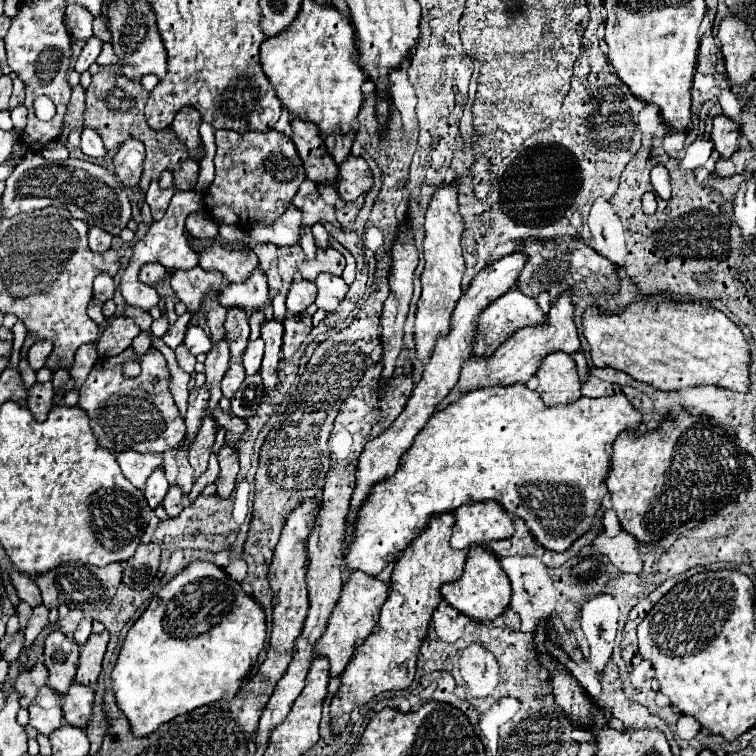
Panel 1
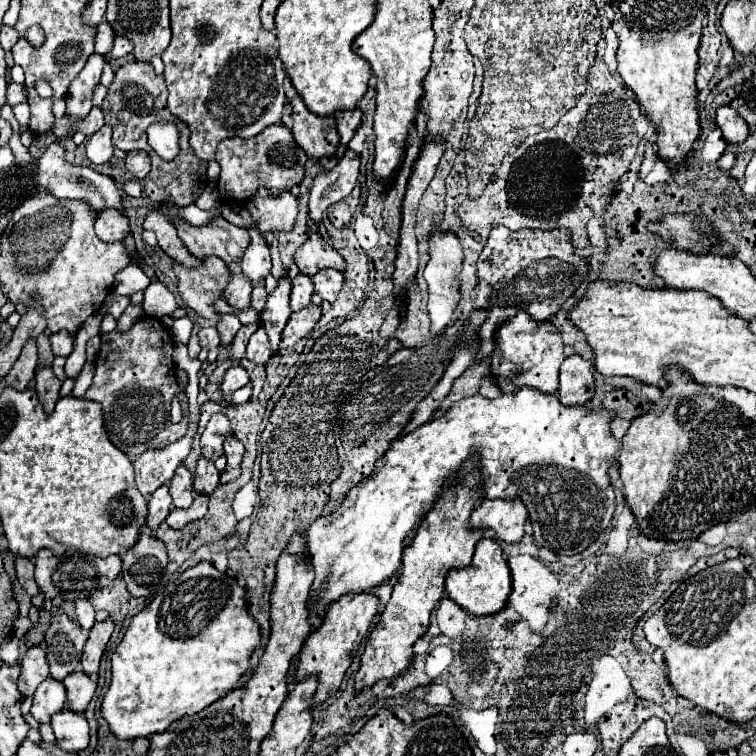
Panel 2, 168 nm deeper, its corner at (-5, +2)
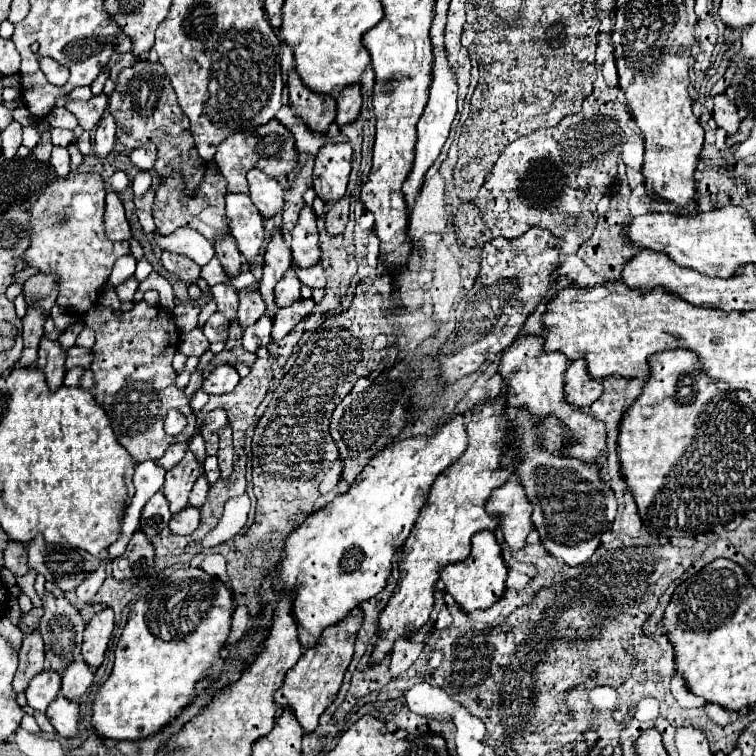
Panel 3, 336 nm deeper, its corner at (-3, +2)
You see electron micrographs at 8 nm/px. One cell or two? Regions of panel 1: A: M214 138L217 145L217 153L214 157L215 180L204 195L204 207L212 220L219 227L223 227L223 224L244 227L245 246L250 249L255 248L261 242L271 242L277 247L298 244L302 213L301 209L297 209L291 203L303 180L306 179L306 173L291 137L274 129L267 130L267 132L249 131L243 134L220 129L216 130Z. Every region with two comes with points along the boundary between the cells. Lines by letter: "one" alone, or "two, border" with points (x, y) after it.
A: two, border (290, 203), (273, 222), (252, 221), (245, 228)

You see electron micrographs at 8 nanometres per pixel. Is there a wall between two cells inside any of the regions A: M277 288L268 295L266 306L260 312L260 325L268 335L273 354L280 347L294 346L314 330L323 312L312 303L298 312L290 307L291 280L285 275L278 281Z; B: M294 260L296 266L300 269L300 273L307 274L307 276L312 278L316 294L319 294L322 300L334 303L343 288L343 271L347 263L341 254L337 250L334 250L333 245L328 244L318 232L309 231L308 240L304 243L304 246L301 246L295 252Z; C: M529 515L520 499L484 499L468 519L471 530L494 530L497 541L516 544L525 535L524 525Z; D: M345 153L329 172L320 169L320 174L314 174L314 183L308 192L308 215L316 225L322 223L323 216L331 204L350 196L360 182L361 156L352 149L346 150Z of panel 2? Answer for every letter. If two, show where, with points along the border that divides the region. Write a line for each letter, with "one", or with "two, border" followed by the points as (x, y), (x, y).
A: two, border (293, 311), (281, 332), (280, 346)
B: two, border (342, 271), (333, 268), (322, 268), (310, 276)
C: one
D: one

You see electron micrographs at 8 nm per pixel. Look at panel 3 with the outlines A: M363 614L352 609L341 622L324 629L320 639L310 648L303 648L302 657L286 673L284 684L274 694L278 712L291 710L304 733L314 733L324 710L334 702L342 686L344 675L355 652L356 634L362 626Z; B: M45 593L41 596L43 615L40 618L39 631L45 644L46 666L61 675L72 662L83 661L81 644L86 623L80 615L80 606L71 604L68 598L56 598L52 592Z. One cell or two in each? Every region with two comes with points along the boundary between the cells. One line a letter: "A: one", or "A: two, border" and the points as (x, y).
A: one
B: one

